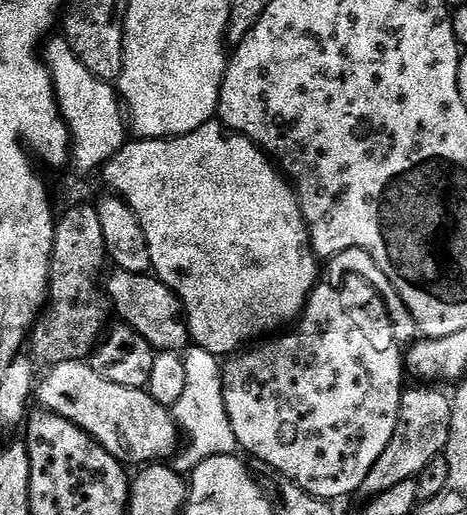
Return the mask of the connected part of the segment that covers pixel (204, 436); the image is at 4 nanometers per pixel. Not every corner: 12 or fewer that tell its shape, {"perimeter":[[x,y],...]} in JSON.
{"perimeter":[[184,351],[185,391],[171,411],[190,442],[187,474],[239,445],[225,408],[220,359]]}

